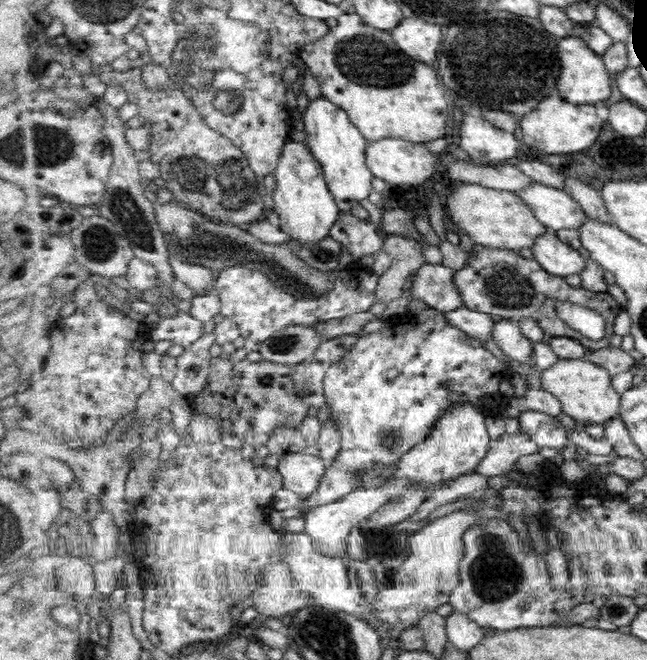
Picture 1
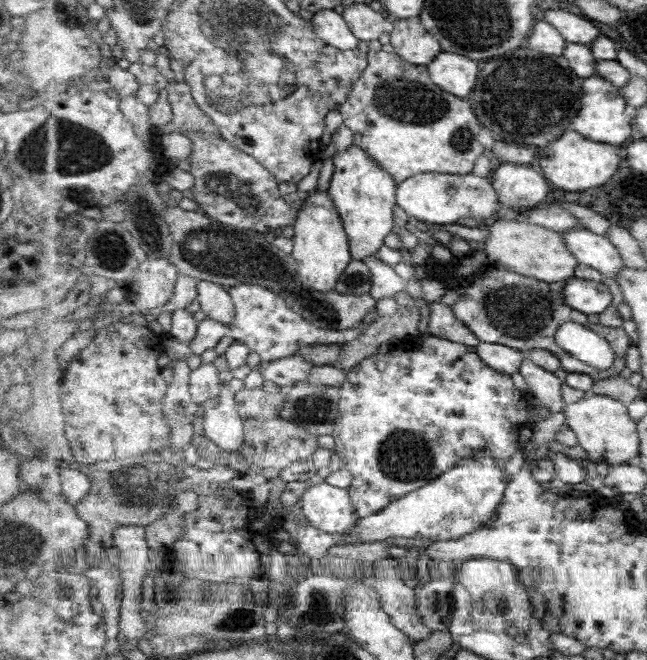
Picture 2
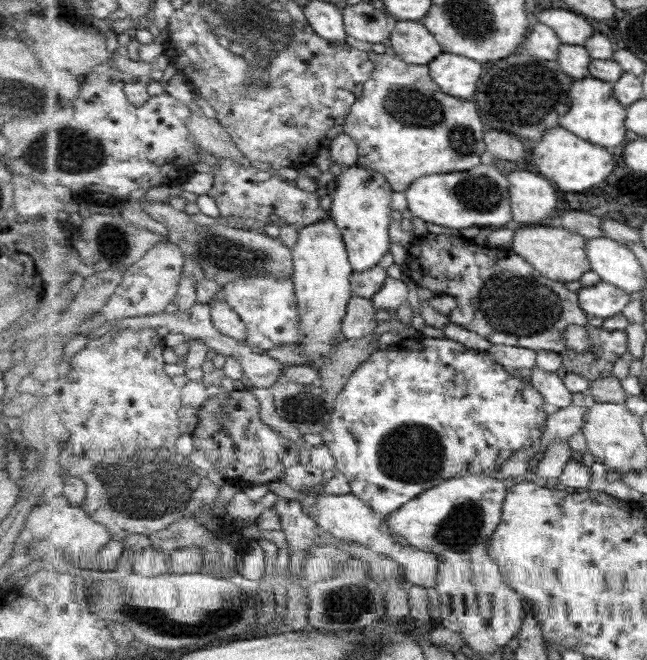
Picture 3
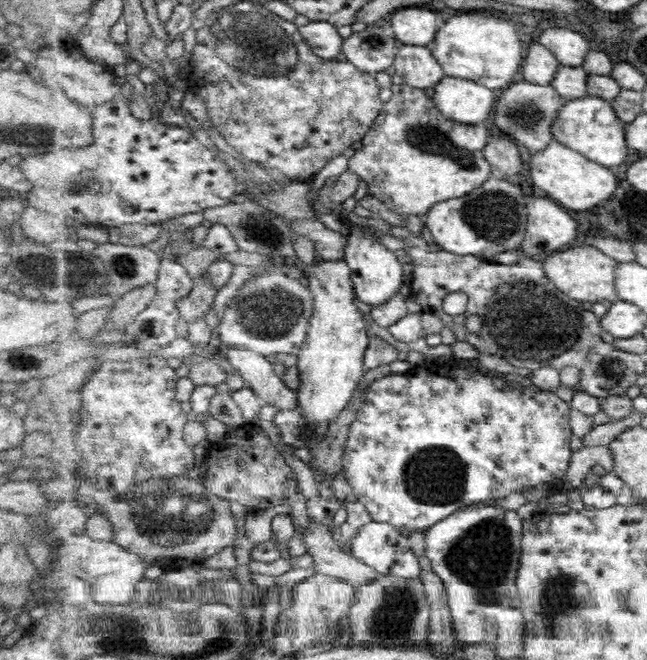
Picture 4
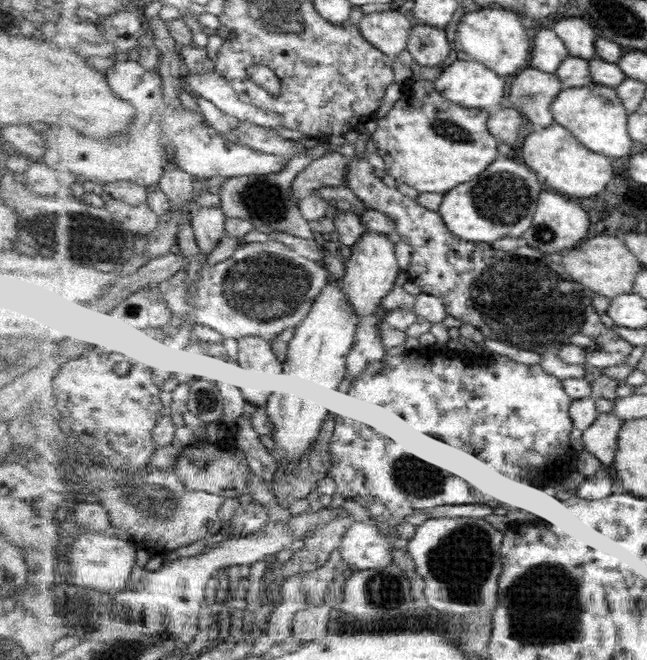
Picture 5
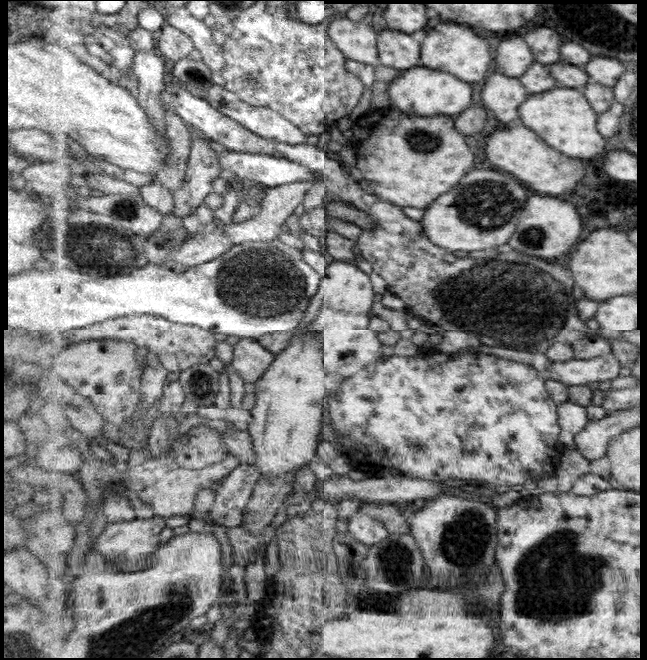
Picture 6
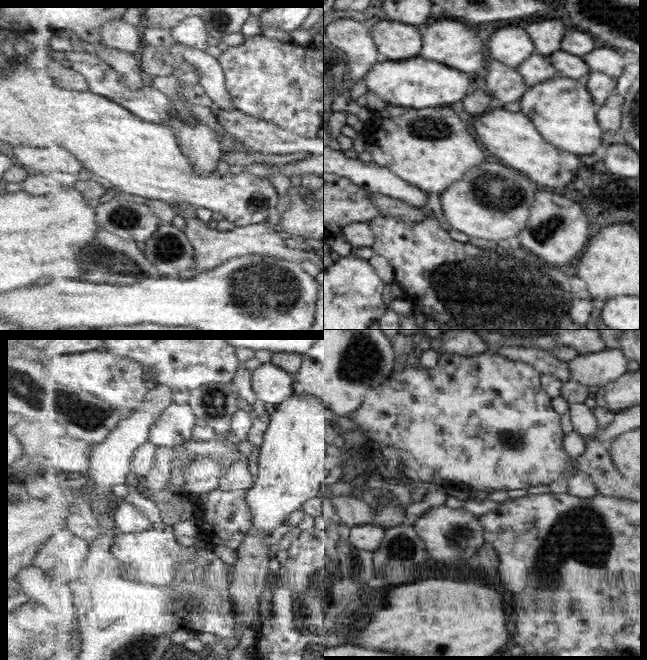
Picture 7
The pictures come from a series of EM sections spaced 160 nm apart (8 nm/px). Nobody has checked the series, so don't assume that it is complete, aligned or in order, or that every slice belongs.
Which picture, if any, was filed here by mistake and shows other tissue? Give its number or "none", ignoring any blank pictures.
none

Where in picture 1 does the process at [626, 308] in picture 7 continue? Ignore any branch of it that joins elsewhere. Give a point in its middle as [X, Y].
[560, 259]

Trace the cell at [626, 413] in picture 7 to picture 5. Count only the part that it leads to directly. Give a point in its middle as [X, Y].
[602, 438]

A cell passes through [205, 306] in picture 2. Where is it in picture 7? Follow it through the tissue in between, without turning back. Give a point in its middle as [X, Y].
[272, 385]

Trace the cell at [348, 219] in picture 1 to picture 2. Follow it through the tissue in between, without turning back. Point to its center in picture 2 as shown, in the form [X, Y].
[386, 281]

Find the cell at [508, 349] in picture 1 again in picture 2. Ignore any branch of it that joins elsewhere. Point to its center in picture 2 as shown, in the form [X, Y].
[544, 385]

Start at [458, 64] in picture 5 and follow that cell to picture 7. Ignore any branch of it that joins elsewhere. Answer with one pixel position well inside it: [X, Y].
[418, 83]

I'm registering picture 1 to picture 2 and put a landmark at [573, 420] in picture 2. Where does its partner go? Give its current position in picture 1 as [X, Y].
[561, 389]

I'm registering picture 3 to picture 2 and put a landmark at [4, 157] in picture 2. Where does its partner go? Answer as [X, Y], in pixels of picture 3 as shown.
[4, 157]

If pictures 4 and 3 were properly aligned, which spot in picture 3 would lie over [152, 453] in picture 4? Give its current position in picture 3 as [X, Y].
[137, 423]

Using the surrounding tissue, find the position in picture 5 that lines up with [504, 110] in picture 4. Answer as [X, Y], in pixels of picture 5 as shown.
[514, 93]

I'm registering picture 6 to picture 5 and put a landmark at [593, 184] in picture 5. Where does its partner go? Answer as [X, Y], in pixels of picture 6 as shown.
[575, 182]

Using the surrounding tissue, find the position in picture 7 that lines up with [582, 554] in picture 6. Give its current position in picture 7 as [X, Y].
[576, 553]

